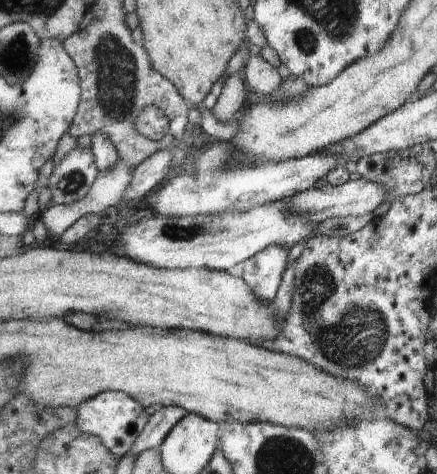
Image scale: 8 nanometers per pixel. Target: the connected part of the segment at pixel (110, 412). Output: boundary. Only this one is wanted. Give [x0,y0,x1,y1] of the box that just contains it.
[76,391,149,458]

